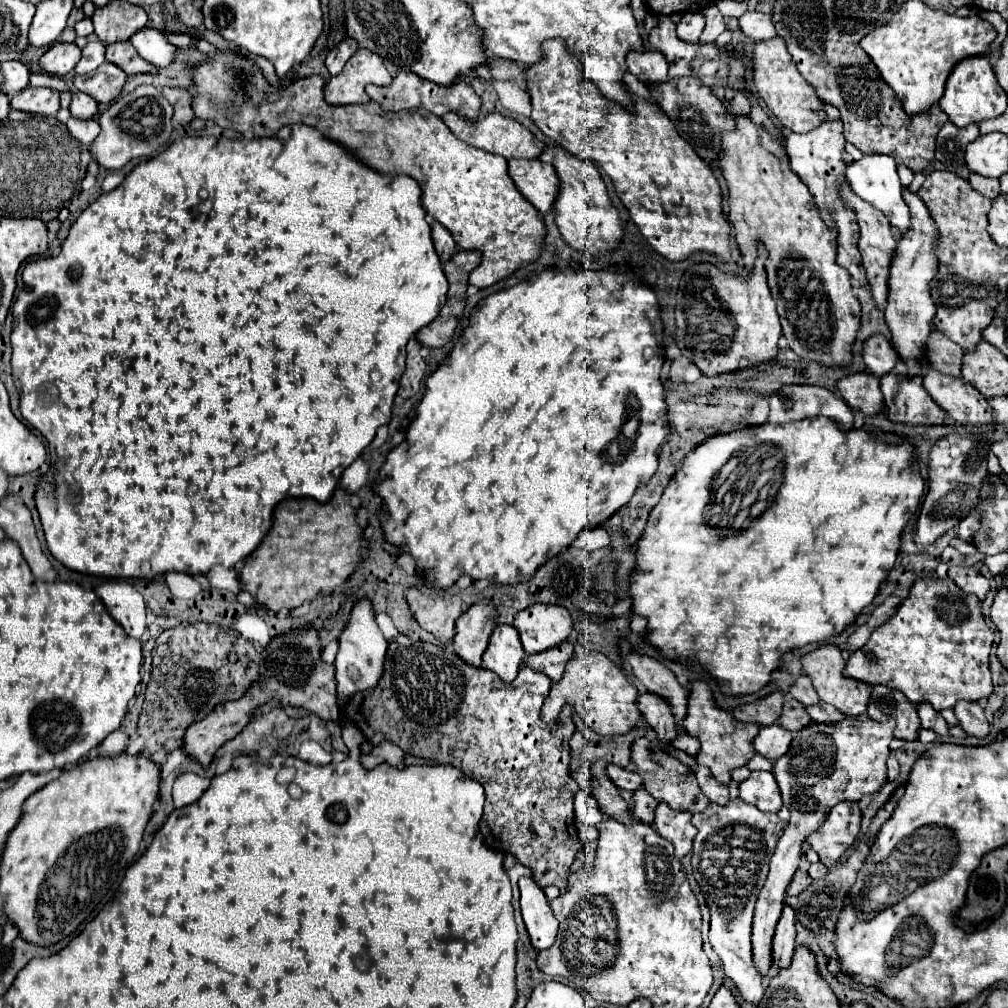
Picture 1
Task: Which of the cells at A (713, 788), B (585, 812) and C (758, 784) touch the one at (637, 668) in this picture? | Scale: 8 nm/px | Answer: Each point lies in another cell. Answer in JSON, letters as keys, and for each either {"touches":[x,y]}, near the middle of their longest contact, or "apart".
{"A":"apart","B":"apart","C":"apart"}

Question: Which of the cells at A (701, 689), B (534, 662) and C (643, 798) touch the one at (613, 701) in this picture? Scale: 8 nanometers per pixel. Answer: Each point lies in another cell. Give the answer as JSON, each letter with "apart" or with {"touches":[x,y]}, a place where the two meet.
{"A":"apart","B":{"touches":[564,669]},"C":"apart"}

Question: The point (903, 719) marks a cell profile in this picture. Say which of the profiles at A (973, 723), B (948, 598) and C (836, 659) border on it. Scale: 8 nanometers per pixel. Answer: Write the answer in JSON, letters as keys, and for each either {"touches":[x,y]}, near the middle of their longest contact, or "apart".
{"A":"apart","B":{"touches":[898,691]},"C":{"touches":[869,700]}}

